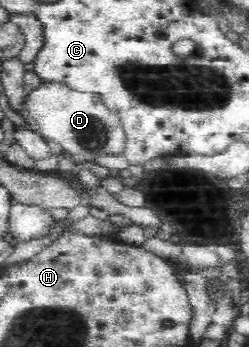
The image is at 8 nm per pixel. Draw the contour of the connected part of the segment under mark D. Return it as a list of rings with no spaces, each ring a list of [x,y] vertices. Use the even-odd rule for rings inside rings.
[[[56,81],[43,82],[25,95],[22,105],[43,137],[59,143],[80,161],[123,153],[125,135],[120,118],[104,105],[98,94],[76,92]]]

